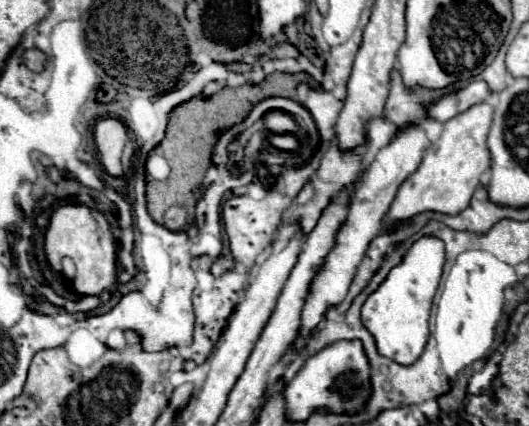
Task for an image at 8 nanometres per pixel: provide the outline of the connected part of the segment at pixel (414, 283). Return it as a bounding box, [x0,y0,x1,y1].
[361,237,445,363]

